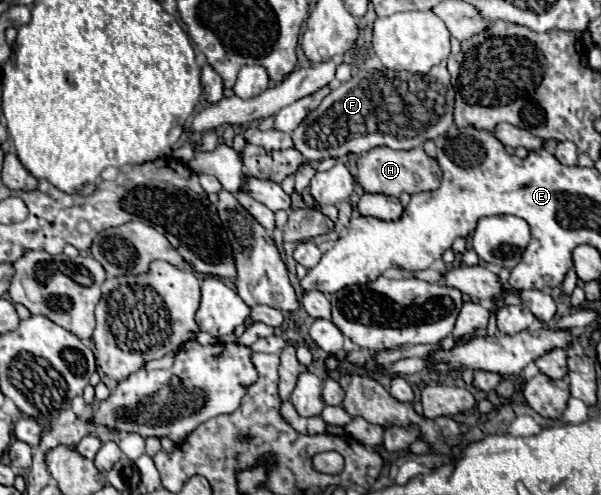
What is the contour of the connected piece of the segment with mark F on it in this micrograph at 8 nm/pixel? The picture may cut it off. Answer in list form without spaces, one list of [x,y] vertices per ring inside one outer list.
[[[438,64],[428,74],[412,74],[412,72],[392,72],[384,70],[358,70],[348,82],[332,90],[322,104],[312,110],[302,124],[292,132],[294,148],[308,160],[320,162],[324,158],[340,158],[344,154],[362,154],[376,146],[388,146],[394,150],[410,150],[414,146],[422,146],[424,140],[432,140],[448,132],[454,124],[454,88],[448,76],[446,64]]]

